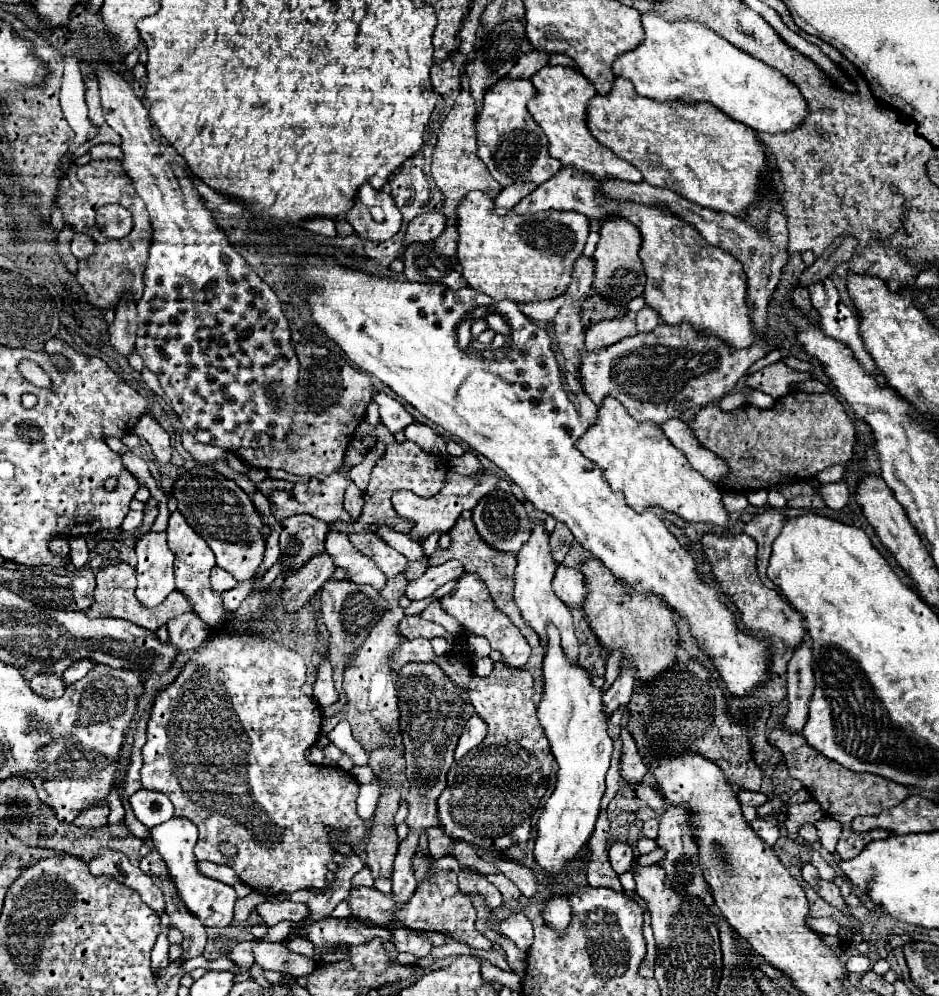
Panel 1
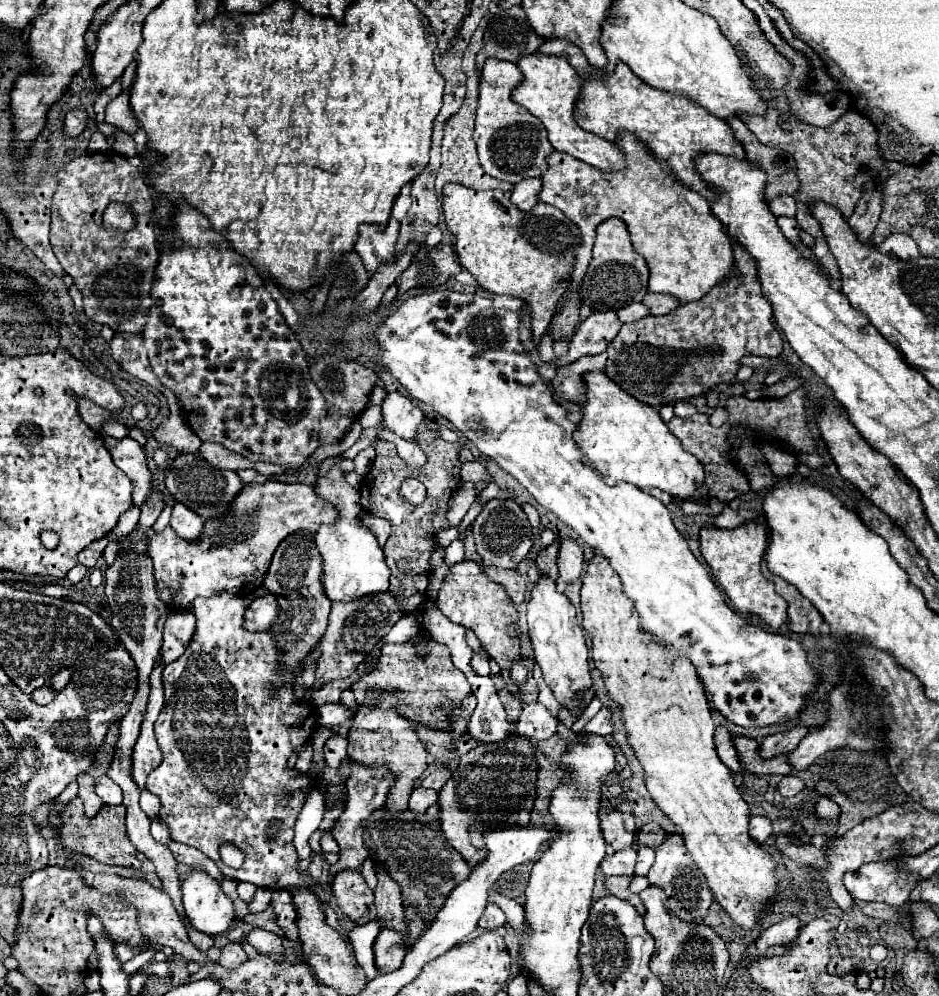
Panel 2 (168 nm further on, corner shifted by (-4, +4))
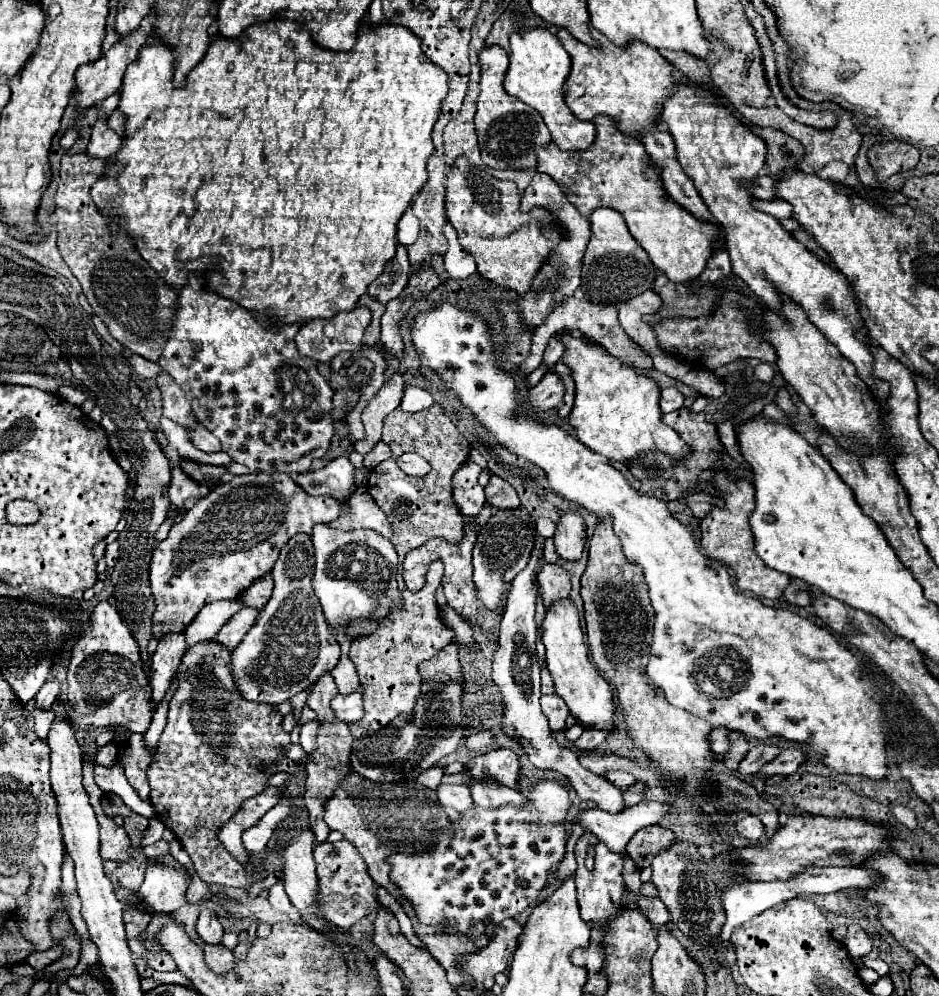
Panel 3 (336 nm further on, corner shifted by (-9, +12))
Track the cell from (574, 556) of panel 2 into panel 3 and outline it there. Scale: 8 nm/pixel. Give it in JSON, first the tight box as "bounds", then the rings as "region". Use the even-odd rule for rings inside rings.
{"bounds":[554,512,586,560],"region":[[[578,512],[560,518],[554,534],[556,552],[564,560],[580,560],[586,544],[586,524]]]}

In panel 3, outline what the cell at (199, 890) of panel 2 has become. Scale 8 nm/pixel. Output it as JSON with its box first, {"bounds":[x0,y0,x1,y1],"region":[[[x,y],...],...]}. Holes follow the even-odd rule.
{"bounds":[196,912,224,944],"region":[[[200,912],[198,922],[196,922],[196,930],[198,930],[200,938],[210,944],[220,944],[220,938],[224,934],[224,928],[220,924],[220,916],[214,912]]]}

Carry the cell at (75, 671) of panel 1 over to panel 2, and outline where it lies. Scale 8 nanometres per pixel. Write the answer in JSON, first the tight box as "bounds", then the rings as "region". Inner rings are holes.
{"bounds":[49,670,71,692],"region":[[[61,670],[61,672],[57,672],[57,674],[53,676],[53,680],[49,680],[49,686],[51,686],[55,692],[59,692],[61,688],[65,688],[65,684],[69,682],[69,678],[71,678],[71,670]]]}

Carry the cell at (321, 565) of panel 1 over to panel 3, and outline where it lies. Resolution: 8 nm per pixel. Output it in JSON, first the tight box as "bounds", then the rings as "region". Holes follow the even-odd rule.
{"bounds":[216,608,258,648],"region":[[[244,608],[238,614],[234,614],[222,630],[216,634],[216,640],[226,644],[226,648],[236,648],[242,642],[242,636],[254,626],[254,620],[258,618],[258,608]]]}

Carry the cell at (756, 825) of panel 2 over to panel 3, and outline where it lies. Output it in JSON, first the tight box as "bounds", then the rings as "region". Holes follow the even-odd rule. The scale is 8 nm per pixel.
{"bounds":[736,814,766,840],"region":[[[746,814],[736,822],[736,830],[740,836],[750,838],[750,840],[764,840],[766,838],[766,830],[764,824],[760,822],[758,816],[754,814]]]}

